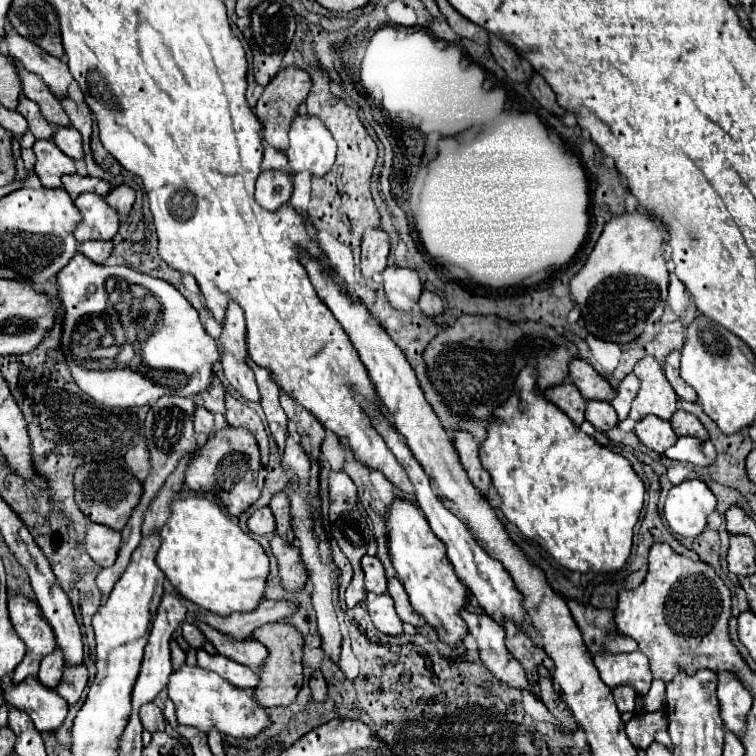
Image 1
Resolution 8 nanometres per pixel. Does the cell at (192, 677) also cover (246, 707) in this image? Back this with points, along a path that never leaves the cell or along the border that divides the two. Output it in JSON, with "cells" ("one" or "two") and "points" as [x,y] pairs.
{"cells":"one","points":[[230,717]]}

